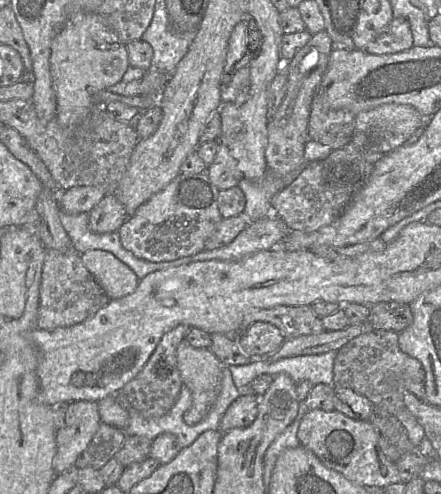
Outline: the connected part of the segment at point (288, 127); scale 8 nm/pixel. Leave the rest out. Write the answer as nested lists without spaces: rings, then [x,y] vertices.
[[[324,30],[312,35],[309,42],[294,55],[293,61],[285,64],[288,75],[285,98],[273,119],[268,122],[268,142],[265,152],[267,170],[276,175],[290,174],[306,163],[304,148],[309,141],[307,127],[311,103],[333,49],[333,42]]]

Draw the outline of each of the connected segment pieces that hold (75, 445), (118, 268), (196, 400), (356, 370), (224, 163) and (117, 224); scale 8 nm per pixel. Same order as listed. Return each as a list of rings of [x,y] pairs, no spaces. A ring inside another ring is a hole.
[[[78,400],[65,406],[62,412],[62,426],[56,433],[57,451],[52,463],[56,474],[66,472],[75,466],[77,458],[89,445],[100,423],[98,405],[95,401]]]
[[[89,250],[81,255],[81,260],[110,300],[133,293],[139,284],[137,275],[110,252]]]
[[[185,338],[177,347],[176,360],[183,385],[190,390],[192,397],[191,407],[184,413],[183,419],[186,424],[192,426],[202,421],[214,405],[220,390],[224,366],[209,348],[195,348]]]
[[[373,330],[361,334],[336,354],[333,369],[333,386],[347,388],[363,395],[375,406],[381,407],[394,415],[406,428],[414,448],[425,437],[424,429],[404,402],[404,390],[415,389],[424,384],[425,371],[419,360],[402,352],[398,346],[398,334],[393,331]]]
[[[220,143],[217,155],[207,167],[206,174],[219,191],[238,186],[244,178],[237,161],[230,155],[228,148]]]
[[[106,195],[89,213],[89,228],[97,234],[117,232],[129,218],[115,195]]]

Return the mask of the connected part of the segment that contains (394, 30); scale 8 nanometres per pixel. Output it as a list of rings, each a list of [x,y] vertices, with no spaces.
[[[394,18],[386,30],[367,44],[364,51],[369,54],[394,54],[413,47],[413,37],[409,22],[404,18]]]

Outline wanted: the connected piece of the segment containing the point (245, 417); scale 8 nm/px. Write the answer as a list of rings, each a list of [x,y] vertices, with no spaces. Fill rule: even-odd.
[[[240,395],[225,411],[218,431],[224,434],[235,428],[250,426],[257,417],[258,403],[256,395]]]

